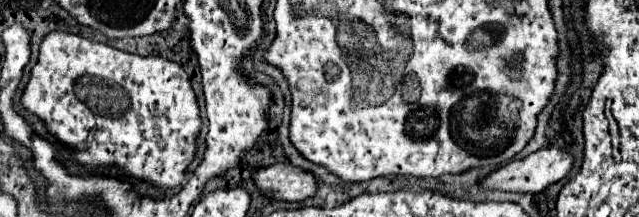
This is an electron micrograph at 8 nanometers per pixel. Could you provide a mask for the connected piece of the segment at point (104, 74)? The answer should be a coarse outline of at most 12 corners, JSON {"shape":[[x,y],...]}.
{"shape":[[65,31],[21,103],[81,167],[185,183],[189,75]]}

